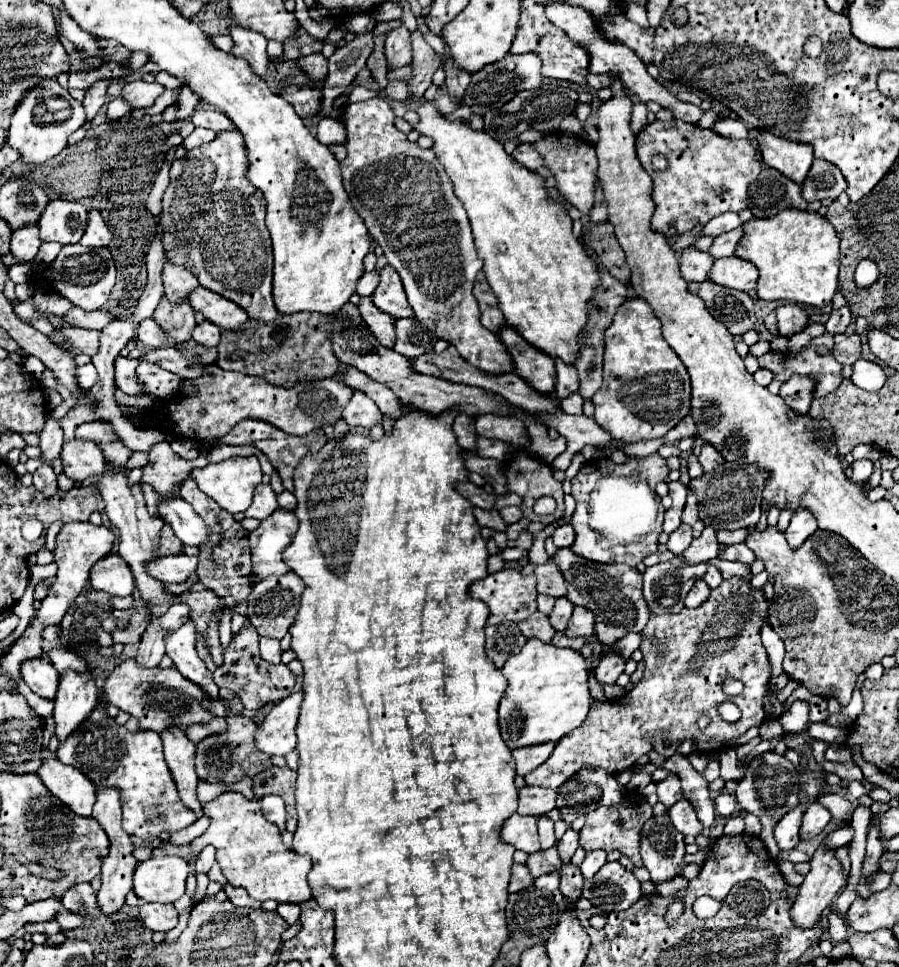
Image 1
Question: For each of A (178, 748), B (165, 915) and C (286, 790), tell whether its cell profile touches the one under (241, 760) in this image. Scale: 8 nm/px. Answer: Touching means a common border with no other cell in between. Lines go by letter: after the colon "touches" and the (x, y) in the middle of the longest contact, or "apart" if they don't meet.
A: touches (194, 764)
B: apart
C: touches (262, 770)

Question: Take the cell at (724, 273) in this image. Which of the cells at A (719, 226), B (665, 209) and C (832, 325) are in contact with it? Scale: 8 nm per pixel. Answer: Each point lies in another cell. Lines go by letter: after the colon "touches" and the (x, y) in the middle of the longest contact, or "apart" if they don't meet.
A: apart
B: apart
C: apart

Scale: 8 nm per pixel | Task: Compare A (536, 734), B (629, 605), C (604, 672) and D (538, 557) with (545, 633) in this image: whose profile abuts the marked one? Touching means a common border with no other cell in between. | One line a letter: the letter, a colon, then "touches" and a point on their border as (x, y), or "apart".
A: touches (540, 639)
B: apart
C: apart
D: apart

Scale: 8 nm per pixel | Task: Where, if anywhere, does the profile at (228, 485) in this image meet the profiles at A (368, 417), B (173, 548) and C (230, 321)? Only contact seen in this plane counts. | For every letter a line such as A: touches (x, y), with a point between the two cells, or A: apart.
A: apart
B: apart
C: apart

